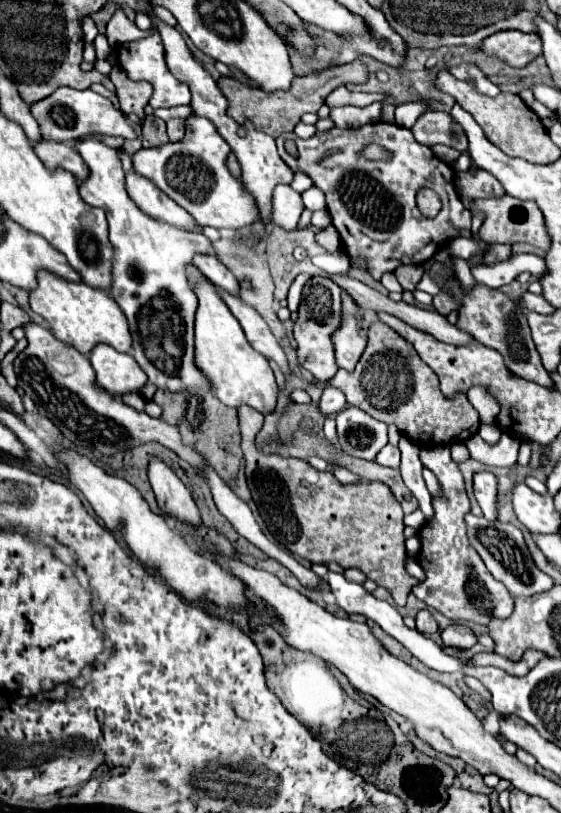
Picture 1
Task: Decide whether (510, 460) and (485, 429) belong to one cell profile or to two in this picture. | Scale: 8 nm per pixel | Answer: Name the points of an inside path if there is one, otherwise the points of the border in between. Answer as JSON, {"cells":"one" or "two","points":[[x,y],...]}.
{"cells":"two","points":[[477,435],[480,435],[488,444],[494,445],[500,442],[503,434]]}

